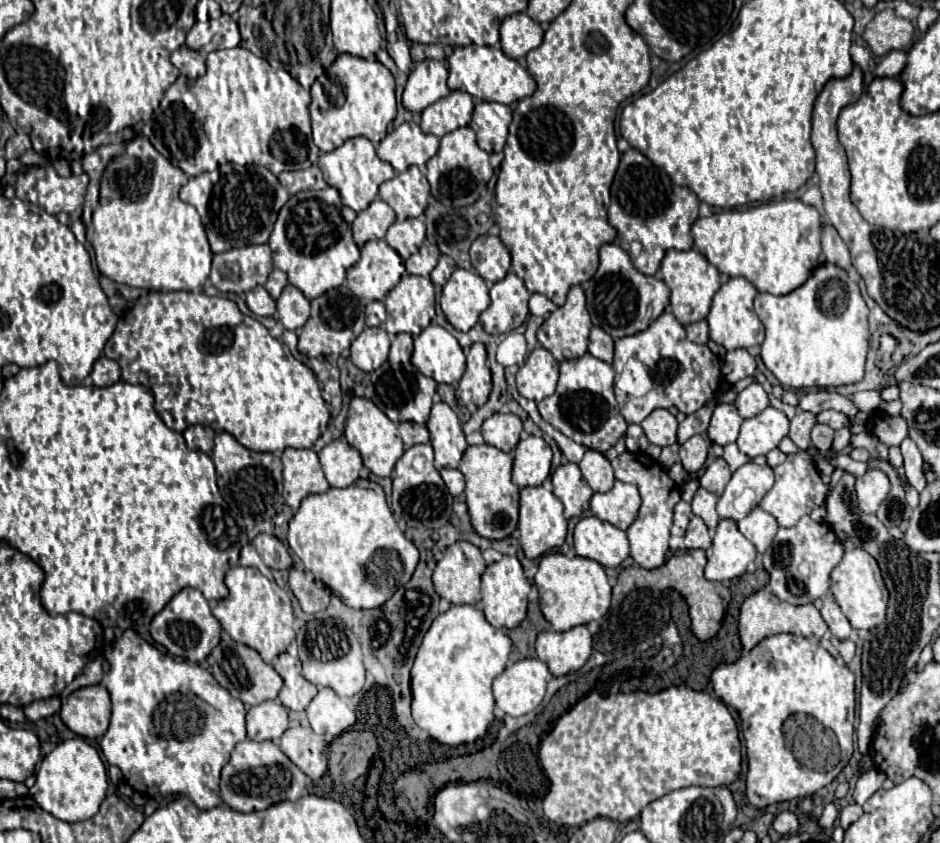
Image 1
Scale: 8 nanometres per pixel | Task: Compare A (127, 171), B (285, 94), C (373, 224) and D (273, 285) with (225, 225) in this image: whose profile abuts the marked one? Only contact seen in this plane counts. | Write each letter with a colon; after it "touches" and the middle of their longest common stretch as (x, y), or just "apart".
A: touches (197, 213)
B: touches (260, 166)
C: apart
D: apart

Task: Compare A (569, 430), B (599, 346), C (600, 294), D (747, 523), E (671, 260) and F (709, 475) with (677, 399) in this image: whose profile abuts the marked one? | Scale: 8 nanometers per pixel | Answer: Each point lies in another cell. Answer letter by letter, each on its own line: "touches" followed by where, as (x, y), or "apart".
A: touches (619, 407)
B: touches (613, 352)
C: touches (643, 329)
D: apart
E: touches (675, 318)
F: apart

